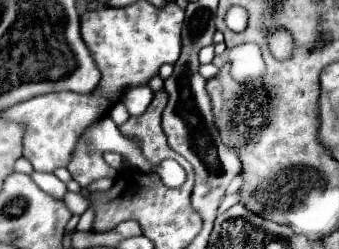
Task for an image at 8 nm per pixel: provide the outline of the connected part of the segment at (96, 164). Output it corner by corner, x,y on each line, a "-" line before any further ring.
106,115
106,117
98,119
96,123
92,123
92,127
88,127
88,129
80,135
80,139
78,139
78,143
76,143
76,151
74,151
74,155
72,155
70,163
68,163
68,171
70,171
72,179
76,179
82,187
88,187
88,185
90,185
92,181
96,181
96,179
114,177
114,169
108,167
108,165
104,163
104,157
102,157
106,151
114,151
114,153
126,157
128,163
130,163
132,167
140,169
140,171
152,171
152,165
144,159
140,147
136,147
132,141
128,141
128,139
118,131
118,127
114,125
114,121

